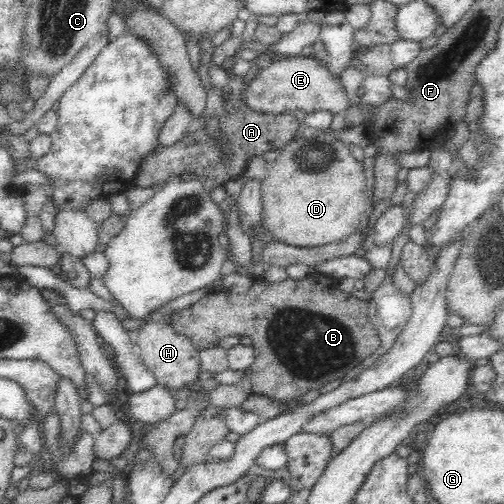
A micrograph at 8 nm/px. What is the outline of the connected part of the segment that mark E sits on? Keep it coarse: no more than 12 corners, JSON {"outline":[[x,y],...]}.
{"outline":[[313,56],[276,58],[242,90],[256,112],[343,114],[341,81]]}

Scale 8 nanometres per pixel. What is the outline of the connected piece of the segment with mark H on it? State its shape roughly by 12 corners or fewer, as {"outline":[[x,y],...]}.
{"outline":[[167,321],[136,332],[139,356],[157,384],[196,383],[199,351]]}

